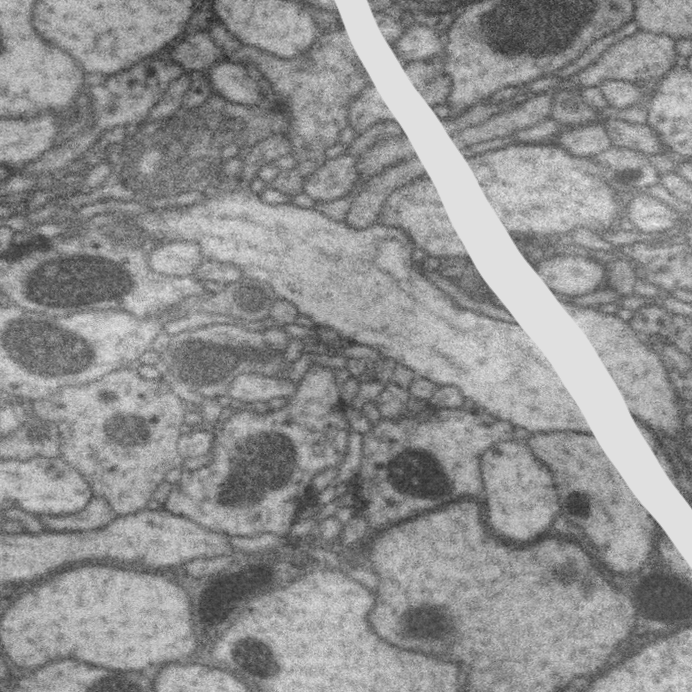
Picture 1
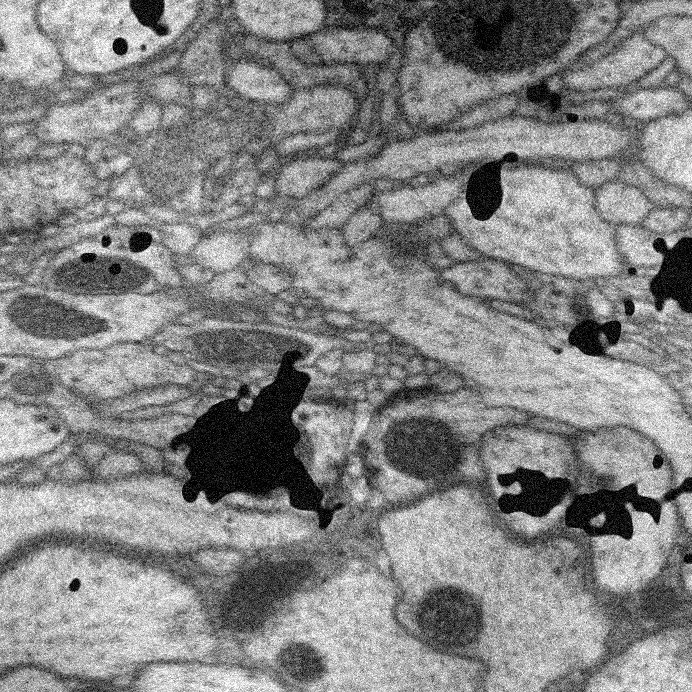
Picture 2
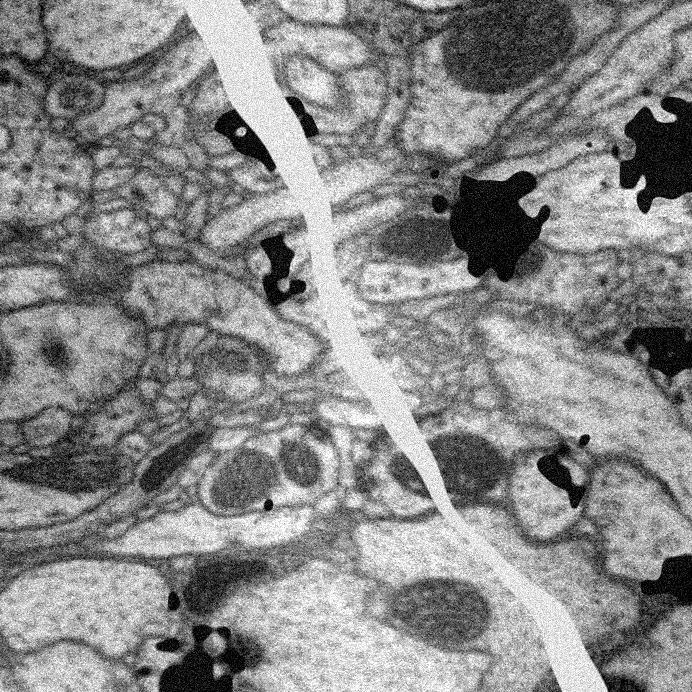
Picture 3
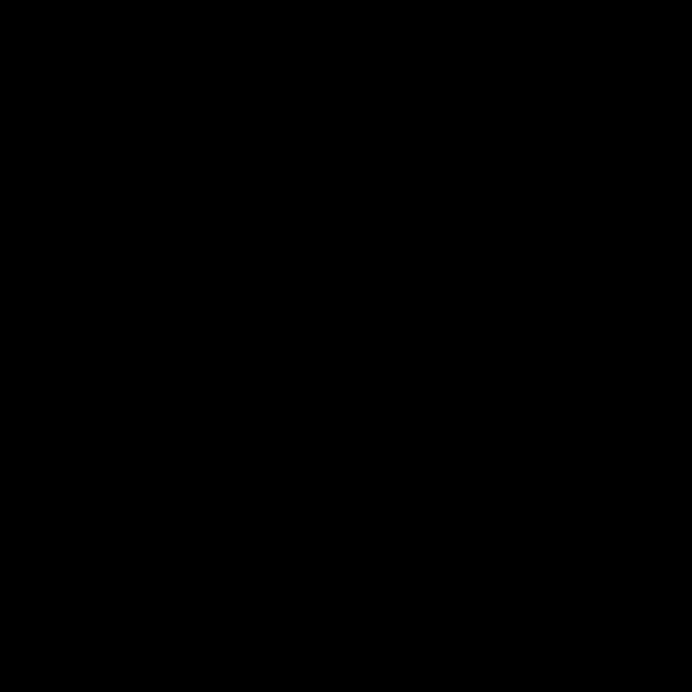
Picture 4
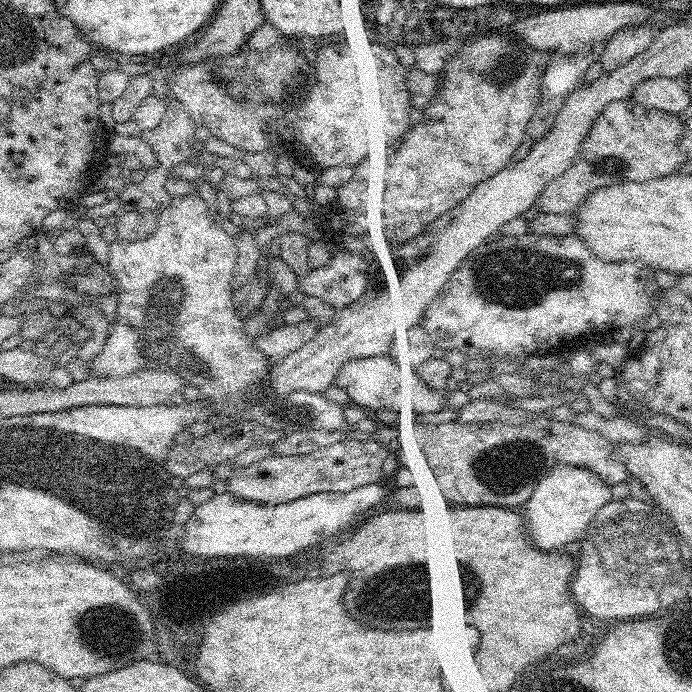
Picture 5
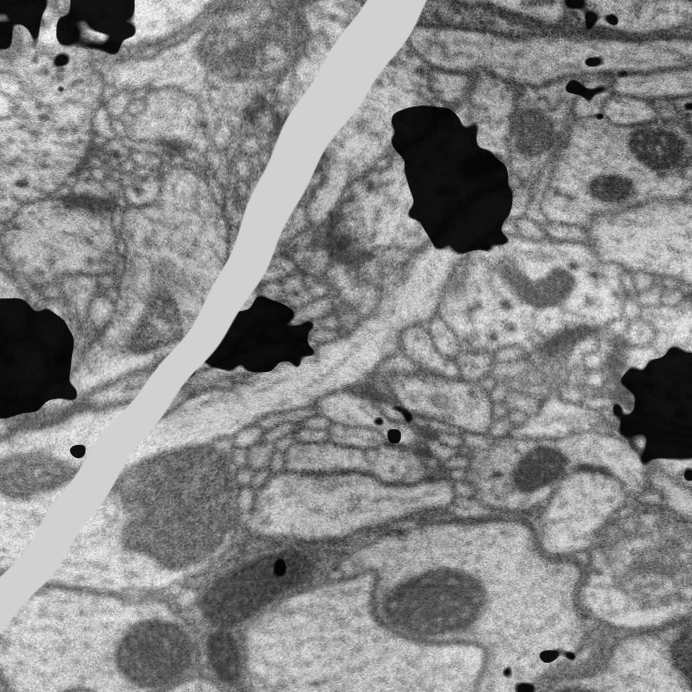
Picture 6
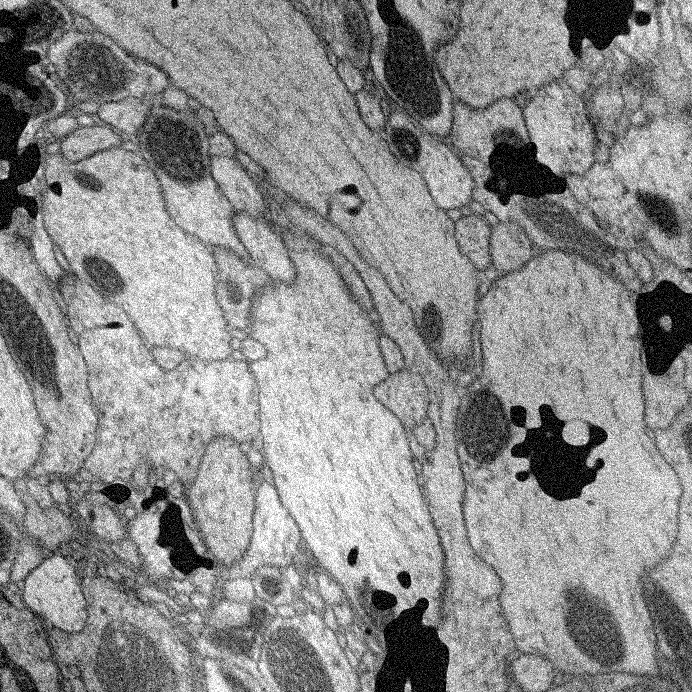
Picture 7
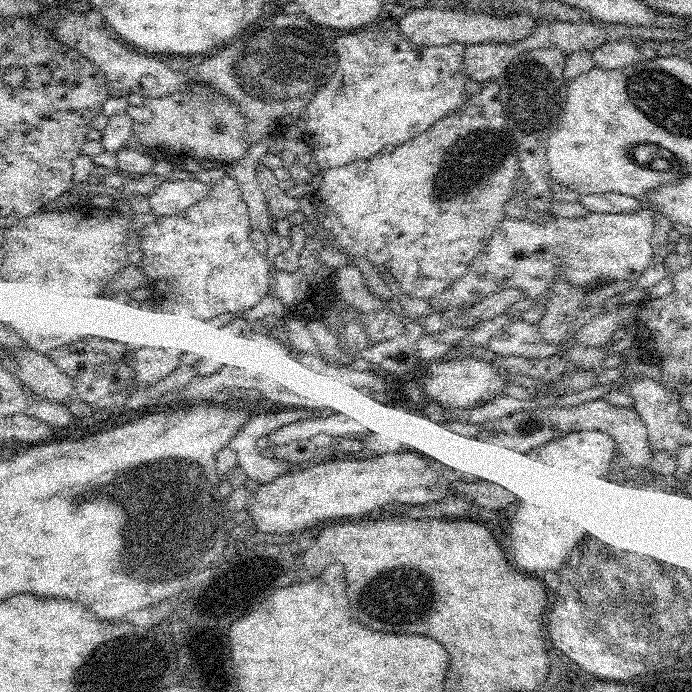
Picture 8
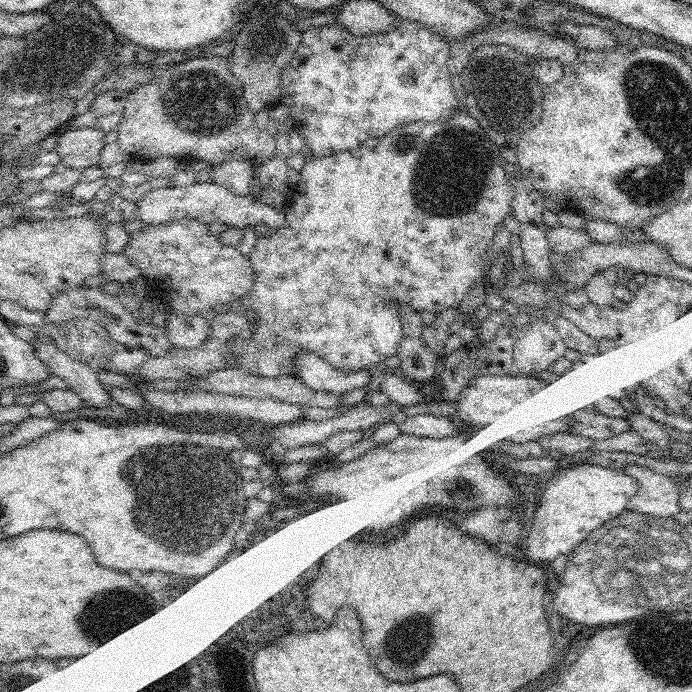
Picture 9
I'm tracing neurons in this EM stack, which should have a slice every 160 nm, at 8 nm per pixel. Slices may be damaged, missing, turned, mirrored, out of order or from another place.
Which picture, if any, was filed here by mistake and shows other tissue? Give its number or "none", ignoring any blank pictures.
7

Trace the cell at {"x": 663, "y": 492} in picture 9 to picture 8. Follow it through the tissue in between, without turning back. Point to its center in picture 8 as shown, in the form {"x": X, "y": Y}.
{"x": 520, "y": 434}

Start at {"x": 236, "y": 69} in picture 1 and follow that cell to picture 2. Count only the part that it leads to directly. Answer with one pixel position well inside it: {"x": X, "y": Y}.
{"x": 247, "y": 80}

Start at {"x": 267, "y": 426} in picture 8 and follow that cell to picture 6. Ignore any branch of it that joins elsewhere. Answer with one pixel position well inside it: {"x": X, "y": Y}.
{"x": 392, "y": 464}

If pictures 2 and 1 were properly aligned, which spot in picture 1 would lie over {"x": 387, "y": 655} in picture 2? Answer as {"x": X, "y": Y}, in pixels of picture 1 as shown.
{"x": 345, "y": 658}

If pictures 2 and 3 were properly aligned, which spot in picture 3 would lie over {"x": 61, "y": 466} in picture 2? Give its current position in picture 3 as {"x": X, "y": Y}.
{"x": 94, "y": 521}

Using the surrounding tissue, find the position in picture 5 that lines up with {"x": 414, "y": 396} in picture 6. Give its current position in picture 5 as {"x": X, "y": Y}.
{"x": 384, "y": 398}

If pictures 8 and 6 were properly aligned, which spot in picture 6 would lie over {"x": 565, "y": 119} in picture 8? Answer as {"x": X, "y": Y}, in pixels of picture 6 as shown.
{"x": 560, "y": 156}

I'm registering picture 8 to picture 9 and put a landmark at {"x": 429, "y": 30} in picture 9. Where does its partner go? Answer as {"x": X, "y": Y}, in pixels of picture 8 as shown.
{"x": 469, "y": 42}

